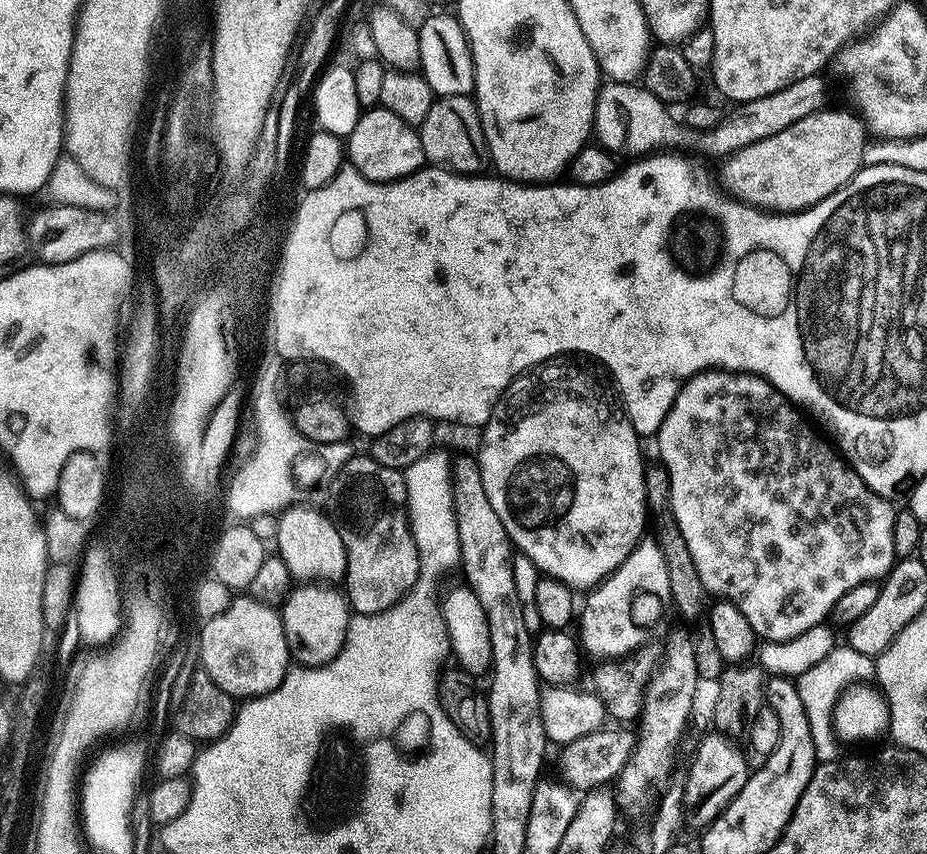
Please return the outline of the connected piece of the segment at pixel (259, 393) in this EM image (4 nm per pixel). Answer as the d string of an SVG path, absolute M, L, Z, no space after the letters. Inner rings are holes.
M268 352L263 353L264 363L255 371L253 384L250 388L252 393L252 408L254 416L254 448L248 457L229 480L224 494L224 502L227 511L235 515L238 520L252 520L265 514L278 514L285 508L293 507L302 503L318 486L323 487L328 481L336 476L338 470L354 455L349 441L338 443L316 443L296 428L291 413L282 404L284 396L281 388L282 376L286 374L286 361L283 356L274 356Z

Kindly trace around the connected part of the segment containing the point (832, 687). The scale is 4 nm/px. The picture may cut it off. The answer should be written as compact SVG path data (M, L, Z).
M835 646L820 662L815 663L801 676L795 677L798 698L802 698L806 722L810 722L810 738L814 738L817 753L824 754L827 748L837 747L836 732L832 729L832 714L841 693L852 683L871 677L873 672L873 657L858 654L858 650L847 646Z

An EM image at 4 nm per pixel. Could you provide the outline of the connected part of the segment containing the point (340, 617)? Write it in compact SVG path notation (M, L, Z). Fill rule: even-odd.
M301 583L284 597L279 614L286 634L289 657L297 665L321 668L335 658L346 642L350 605L339 587Z

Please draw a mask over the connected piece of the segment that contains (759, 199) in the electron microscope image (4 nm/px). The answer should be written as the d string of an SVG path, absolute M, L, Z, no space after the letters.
M828 111L810 114L779 134L732 153L721 163L719 187L744 204L773 214L801 212L834 194L865 163L866 129L855 111Z

